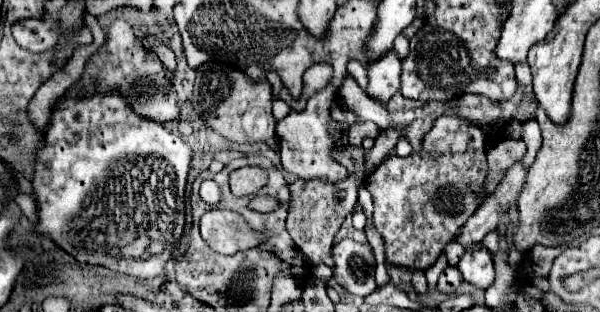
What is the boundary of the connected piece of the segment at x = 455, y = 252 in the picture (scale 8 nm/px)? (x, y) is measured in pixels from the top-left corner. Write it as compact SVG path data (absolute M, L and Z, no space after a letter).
M458 242L449 243L443 250L443 253L446 255L448 264L451 266L456 266L459 259L465 253L465 251L472 249L473 247L484 247L483 243L477 243L472 246L464 246Z

